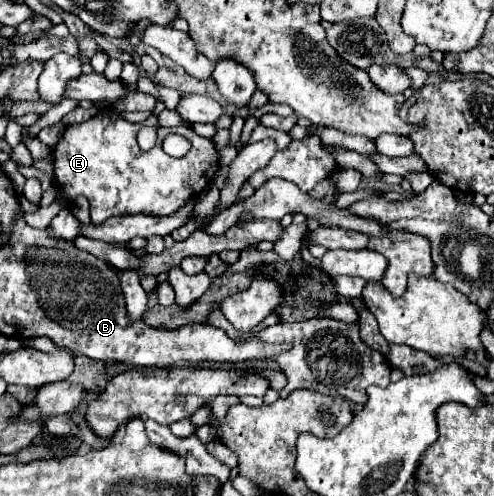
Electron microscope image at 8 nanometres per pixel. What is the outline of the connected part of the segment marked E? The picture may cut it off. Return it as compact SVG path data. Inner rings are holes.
M98 113L84 123L74 123L70 127L66 127L62 139L54 147L54 175L58 181L58 189L70 201L76 201L76 197L80 197L80 195L86 197L90 203L90 217L92 217L94 225L102 225L110 217L136 215L136 213L168 215L168 213L176 211L178 207L182 207L190 197L196 197L204 189L208 189L212 185L216 171L218 171L218 151L216 151L212 139L204 139L204 137L196 135L190 127L160 127L156 115L150 115L142 123L130 123L126 119L120 119L116 113ZM146 125L156 125L156 129L158 129L158 141L150 151L142 151L136 141L138 131ZM170 133L178 133L192 143L190 151L180 159L170 157L162 151L162 139Z

